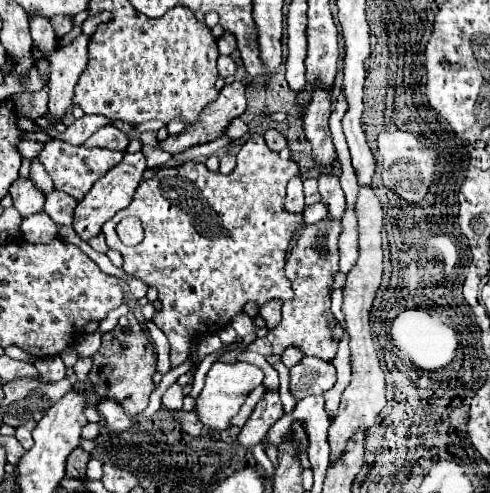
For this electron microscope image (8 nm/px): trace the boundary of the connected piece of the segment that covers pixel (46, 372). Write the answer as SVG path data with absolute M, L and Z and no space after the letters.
M58 355L38 359L34 365L40 371L40 379L48 379L48 381L54 383L54 381L60 381L60 379L66 377L66 373L64 373L66 367L64 367L64 363L62 363L62 359Z

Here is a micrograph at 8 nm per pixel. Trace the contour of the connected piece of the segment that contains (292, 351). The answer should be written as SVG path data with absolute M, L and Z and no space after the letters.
M288 347L284 353L282 353L282 361L284 361L284 365L290 369L292 365L296 365L296 363L300 363L302 361L302 351L298 351L298 347Z

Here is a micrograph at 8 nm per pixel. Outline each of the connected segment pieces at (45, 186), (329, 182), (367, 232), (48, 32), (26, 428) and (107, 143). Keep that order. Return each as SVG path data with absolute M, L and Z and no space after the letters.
M32 159L32 167L30 167L30 179L36 183L36 187L38 187L42 193L50 193L50 191L54 189L52 179L50 179L50 175L46 173L46 169L42 167L40 159Z
M322 173L318 179L318 185L320 185L322 201L328 205L328 215L342 217L344 207L346 207L346 199L344 199L344 193L340 187L340 179L332 173Z
M360 187L360 195L356 201L356 215L358 215L358 231L360 231L360 257L358 263L352 267L346 279L346 293L344 293L344 305L342 311L346 315L346 327L350 333L350 351L352 351L352 381L342 393L342 403L338 409L338 417L332 421L328 431L328 443L330 443L330 465L334 465L346 451L346 443L354 437L356 431L370 431L382 409L386 407L386 395L384 395L384 377L378 363L378 355L372 343L370 335L370 309L376 297L376 291L380 287L382 279L382 219L384 211L380 205L380 199L370 187Z
M30 15L30 33L44 55L50 55L56 49L56 33L50 25L50 19L42 19L42 15Z
M26 421L26 423L22 423L18 429L16 429L16 439L22 443L22 447L24 449L30 449L32 447L32 429L36 427L36 423L34 421Z
M108 125L108 127L102 127L98 129L86 143L84 147L106 147L106 149L116 149L116 151L126 151L130 139L126 133L118 131L116 127Z

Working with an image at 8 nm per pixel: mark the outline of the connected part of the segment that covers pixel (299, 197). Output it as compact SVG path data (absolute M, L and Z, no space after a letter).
M296 175L288 183L288 193L286 193L284 209L288 213L302 213L304 207L306 207L306 203L304 203L304 191L302 191L302 175Z

